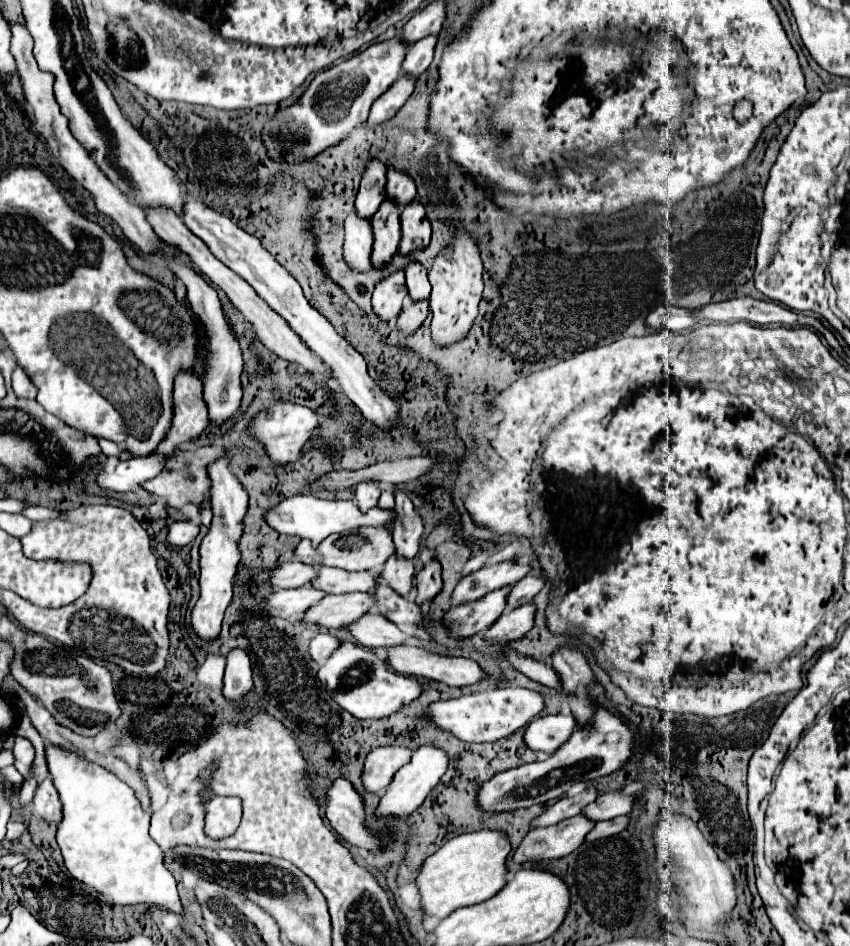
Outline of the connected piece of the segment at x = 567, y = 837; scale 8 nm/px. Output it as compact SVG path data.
M576 815L544 829L532 829L520 841L512 859L514 863L526 863L566 857L584 843L584 837L592 827L594 823L590 819Z

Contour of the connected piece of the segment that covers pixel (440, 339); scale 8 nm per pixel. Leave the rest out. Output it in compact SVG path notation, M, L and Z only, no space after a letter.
M456 233L456 241L434 259L434 265L432 265L432 271L428 271L428 277L432 283L430 311L434 313L434 319L430 323L430 335L438 347L456 345L468 335L478 315L478 301L484 287L482 261L478 255L476 239L468 233Z

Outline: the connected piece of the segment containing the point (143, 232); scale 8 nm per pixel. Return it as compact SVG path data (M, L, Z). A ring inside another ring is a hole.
M14 23L12 25L12 55L16 59L16 67L18 67L18 75L22 79L22 87L24 87L24 97L26 97L26 103L28 107L32 109L34 113L34 123L36 123L36 129L42 133L42 137L46 139L48 143L48 149L52 153L52 157L68 171L68 175L78 181L92 197L94 197L94 203L96 203L96 209L104 215L108 215L110 219L114 219L114 223L122 229L122 233L144 253L144 255L160 255L162 253L162 247L164 247L164 241L154 233L152 225L148 225L146 221L146 211L138 205L132 205L122 193L120 189L116 189L116 185L112 185L112 181L108 181L104 177L104 173L98 169L98 165L90 159L88 151L72 137L70 129L68 129L68 121L66 117L60 113L60 105L56 105L56 97L54 97L54 77L52 73L46 73L38 67L36 63L36 57L32 53L32 35L28 33L26 25L18 25Z

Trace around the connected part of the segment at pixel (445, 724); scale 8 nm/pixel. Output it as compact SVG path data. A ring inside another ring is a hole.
M496 687L478 695L462 695L448 701L436 701L426 707L426 717L438 727L468 743L498 741L524 727L528 721L540 715L544 707L542 695L520 687Z

